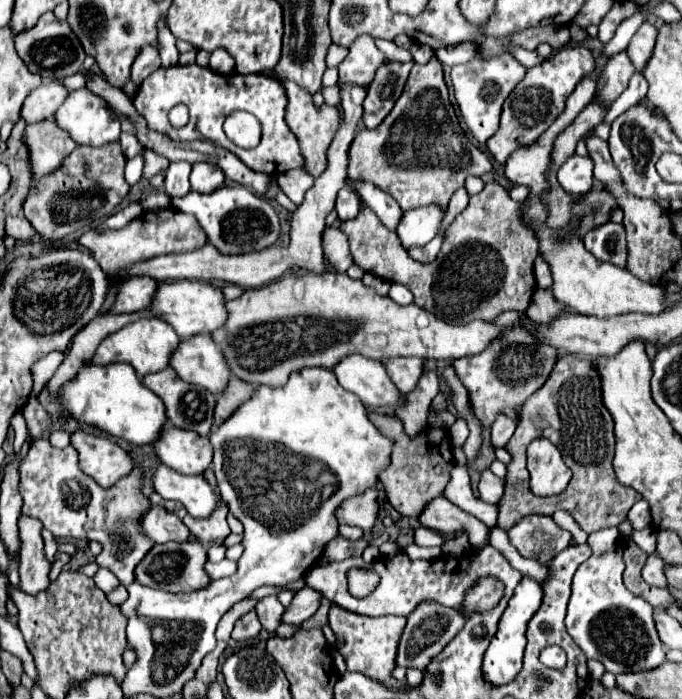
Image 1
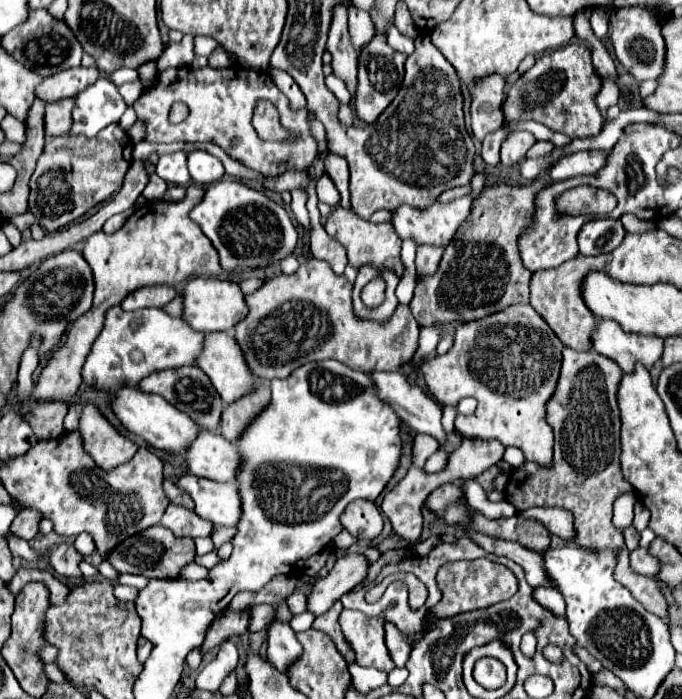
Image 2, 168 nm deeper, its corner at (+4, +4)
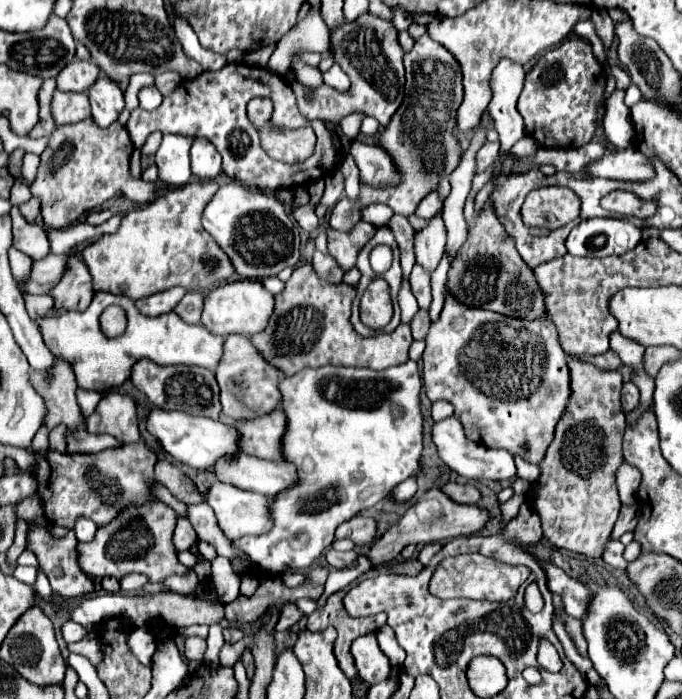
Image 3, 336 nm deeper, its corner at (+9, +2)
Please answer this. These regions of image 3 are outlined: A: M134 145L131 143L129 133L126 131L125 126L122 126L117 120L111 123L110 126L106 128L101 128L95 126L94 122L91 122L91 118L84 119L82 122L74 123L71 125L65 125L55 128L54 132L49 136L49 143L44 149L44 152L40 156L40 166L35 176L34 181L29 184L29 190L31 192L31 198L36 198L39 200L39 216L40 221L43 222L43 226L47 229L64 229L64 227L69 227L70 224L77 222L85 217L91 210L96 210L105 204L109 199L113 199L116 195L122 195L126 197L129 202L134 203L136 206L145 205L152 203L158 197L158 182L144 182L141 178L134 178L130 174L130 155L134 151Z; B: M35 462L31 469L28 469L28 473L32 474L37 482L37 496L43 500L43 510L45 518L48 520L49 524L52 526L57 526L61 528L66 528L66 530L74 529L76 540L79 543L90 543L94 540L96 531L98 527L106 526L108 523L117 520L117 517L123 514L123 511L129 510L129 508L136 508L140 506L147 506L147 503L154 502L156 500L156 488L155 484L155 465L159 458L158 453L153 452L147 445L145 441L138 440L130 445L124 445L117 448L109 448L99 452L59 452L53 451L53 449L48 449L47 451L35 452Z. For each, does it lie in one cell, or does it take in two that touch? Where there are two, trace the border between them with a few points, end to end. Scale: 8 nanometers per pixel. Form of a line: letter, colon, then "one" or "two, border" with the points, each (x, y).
A: one
B: two, border (97, 527), (89, 518), (81, 517), (73, 528)

